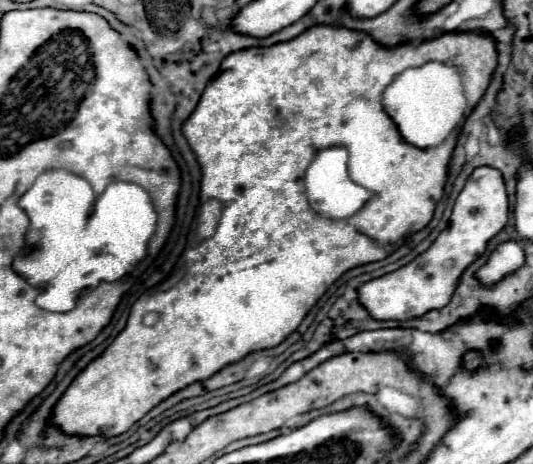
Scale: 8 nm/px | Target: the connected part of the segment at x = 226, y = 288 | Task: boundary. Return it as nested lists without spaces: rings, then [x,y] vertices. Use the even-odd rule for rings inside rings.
[[[311,27],[309,31],[303,31],[301,35],[297,35],[297,39],[285,41],[285,43],[275,43],[273,47],[251,47],[245,51],[235,51],[231,55],[227,55],[221,63],[219,73],[209,81],[209,85],[205,87],[201,101],[197,105],[197,109],[191,113],[191,117],[187,119],[187,123],[183,125],[183,135],[187,137],[191,149],[197,155],[197,161],[201,165],[201,197],[208,201],[209,199],[219,199],[225,203],[223,207],[223,215],[219,219],[217,231],[213,237],[201,241],[195,247],[187,248],[176,262],[176,266],[184,265],[187,267],[185,277],[171,289],[162,291],[162,283],[159,284],[154,292],[147,293],[143,297],[139,297],[139,301],[133,305],[127,327],[117,335],[117,339],[105,349],[105,353],[101,357],[97,357],[95,361],[91,361],[69,385],[69,389],[63,393],[63,397],[57,401],[51,423],[59,425],[65,433],[69,435],[121,435],[125,431],[129,431],[129,427],[133,423],[137,423],[145,413],[149,413],[155,405],[159,405],[163,399],[167,399],[169,395],[173,395],[175,391],[197,383],[197,381],[205,381],[209,377],[213,377],[219,369],[223,369],[229,363],[241,361],[247,353],[251,351],[259,351],[259,349],[267,349],[267,347],[275,347],[279,345],[287,335],[291,335],[301,321],[305,319],[305,315],[311,311],[311,307],[323,297],[323,293],[349,269],[363,265],[363,263],[371,263],[371,261],[379,261],[385,259],[393,247],[399,247],[407,237],[411,237],[413,233],[421,231],[433,217],[435,205],[437,201],[443,197],[443,189],[449,177],[449,161],[451,161],[451,153],[455,149],[457,137],[461,133],[461,129],[455,129],[443,145],[439,147],[431,147],[431,149],[417,149],[407,145],[405,141],[399,139],[397,129],[393,125],[393,121],[385,115],[383,107],[381,107],[381,95],[385,91],[385,87],[391,83],[391,79],[395,77],[397,71],[403,71],[407,67],[421,67],[427,61],[449,61],[459,65],[463,71],[463,83],[465,83],[465,95],[469,99],[467,109],[473,109],[481,95],[485,95],[487,87],[489,87],[489,79],[497,67],[497,43],[489,33],[473,33],[473,31],[459,31],[459,33],[443,33],[435,39],[427,39],[425,43],[401,43],[397,47],[377,47],[377,43],[373,43],[371,35],[365,35],[365,31],[345,31],[345,27]],[[329,147],[347,147],[349,151],[349,177],[355,183],[365,185],[365,189],[373,191],[373,197],[351,217],[347,219],[327,219],[321,217],[317,211],[311,209],[305,189],[301,187],[301,179],[307,171],[307,167],[313,161],[313,151],[319,153],[323,149]],[[149,311],[157,311],[161,317],[155,325],[147,327],[141,323],[143,315]]]

